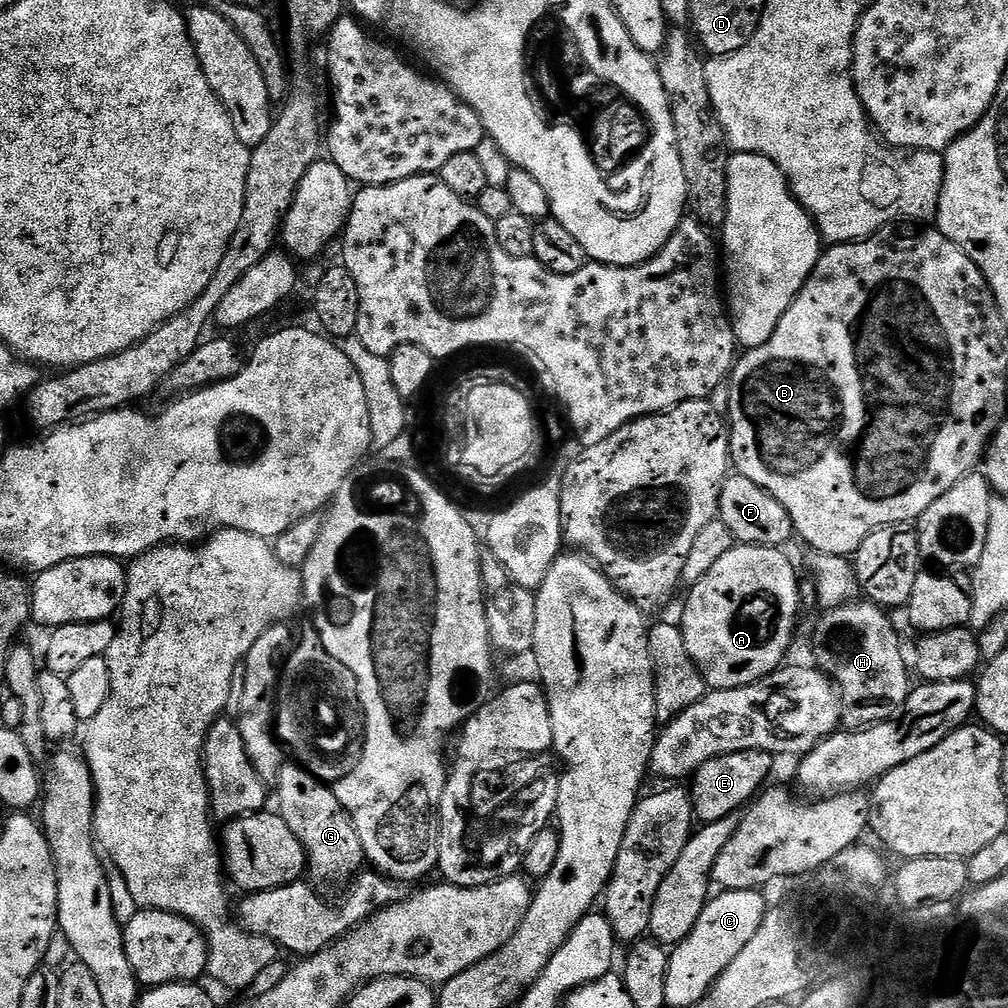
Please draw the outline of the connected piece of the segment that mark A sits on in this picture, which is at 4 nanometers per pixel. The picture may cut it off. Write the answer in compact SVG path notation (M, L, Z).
M737 543L696 584L691 585L688 601L684 604L684 617L678 620L686 638L686 650L698 666L705 685L721 692L745 688L759 680L765 680L785 663L784 655L792 644L792 631L796 628L796 615L800 612L801 577L796 577L796 568L779 548L763 548L753 544Z

